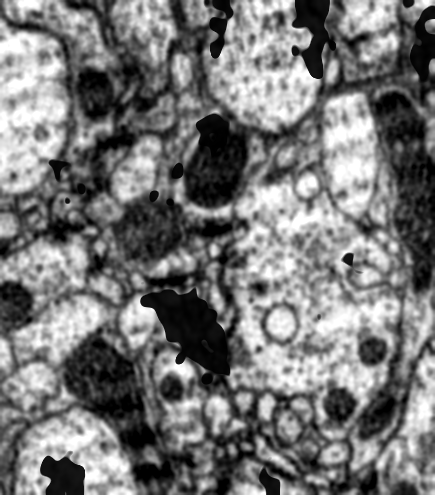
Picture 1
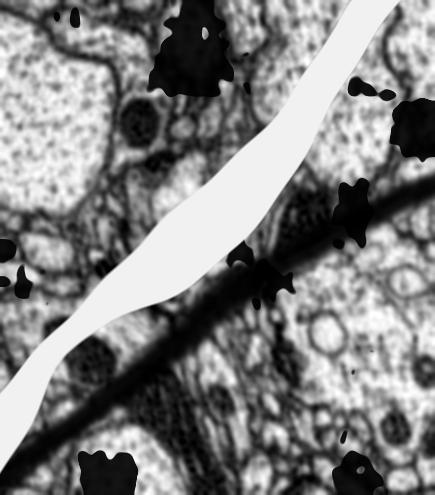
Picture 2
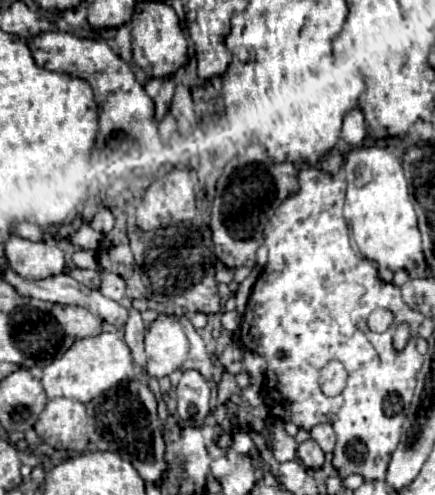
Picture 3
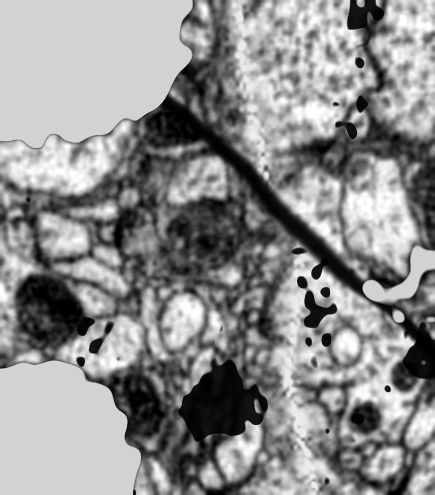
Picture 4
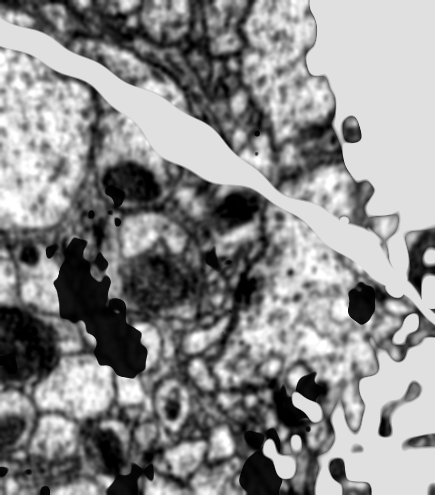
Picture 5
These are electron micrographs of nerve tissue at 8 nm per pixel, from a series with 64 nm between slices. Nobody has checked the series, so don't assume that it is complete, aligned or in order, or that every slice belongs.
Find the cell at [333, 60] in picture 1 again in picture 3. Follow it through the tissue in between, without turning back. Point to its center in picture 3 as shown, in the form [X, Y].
[354, 132]

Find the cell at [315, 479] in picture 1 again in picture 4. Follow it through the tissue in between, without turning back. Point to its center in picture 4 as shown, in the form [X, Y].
[369, 493]

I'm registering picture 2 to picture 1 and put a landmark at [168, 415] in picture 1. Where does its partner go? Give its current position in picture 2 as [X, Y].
[223, 438]

